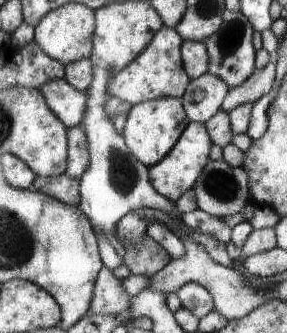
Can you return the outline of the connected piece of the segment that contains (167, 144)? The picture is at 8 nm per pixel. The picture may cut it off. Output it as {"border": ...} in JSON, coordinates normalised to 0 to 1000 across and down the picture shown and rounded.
{"border":[[[564,291],[460,315],[422,402],[453,462],[474,468],[512,502],[533,502],[564,474],[578,474],[585,456],[606,444],[655,369],[659,360],[648,336],[641,336],[631,300],[624,294]]]}

